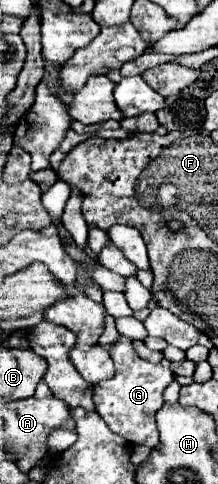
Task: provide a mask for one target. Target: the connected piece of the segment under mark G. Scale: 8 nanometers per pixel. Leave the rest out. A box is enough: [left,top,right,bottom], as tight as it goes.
[93,336,175,448]

